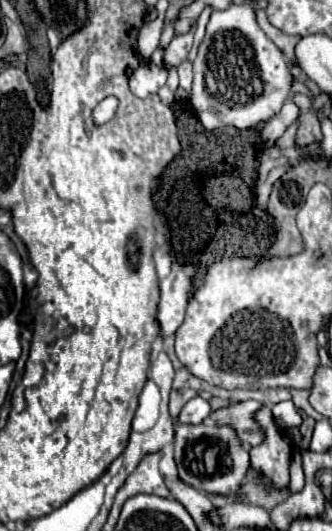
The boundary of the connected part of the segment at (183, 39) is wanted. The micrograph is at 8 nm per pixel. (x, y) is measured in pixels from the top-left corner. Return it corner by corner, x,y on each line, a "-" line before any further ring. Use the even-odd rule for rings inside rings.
192,24
192,28
186,34
178,34
178,36
172,38
172,42
170,42
170,46
166,48
166,54
164,54
166,66
180,66
184,62
186,54
192,48
194,30
196,30
196,24

